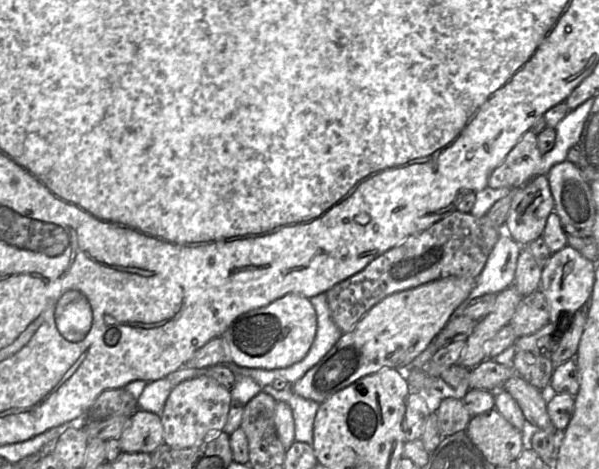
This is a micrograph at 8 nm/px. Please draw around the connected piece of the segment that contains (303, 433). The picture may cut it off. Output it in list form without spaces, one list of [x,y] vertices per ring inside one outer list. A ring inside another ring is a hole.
[[[268,385],[262,387],[262,390],[277,402],[282,401],[290,406],[294,418],[295,441],[312,446],[314,419],[320,403],[297,395],[290,388],[277,390]]]

